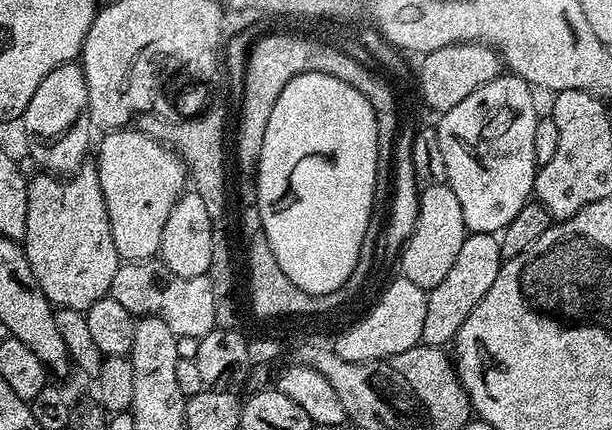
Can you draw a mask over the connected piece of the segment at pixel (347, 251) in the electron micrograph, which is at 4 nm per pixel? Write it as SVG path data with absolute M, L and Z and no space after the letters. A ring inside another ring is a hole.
M303 72L290 82L278 94L278 102L274 102L274 110L270 113L270 123L266 126L266 138L263 139L264 164L258 165L258 184L260 186L260 201L264 207L264 229L272 240L274 258L282 268L282 274L290 278L296 286L307 291L334 290L336 284L345 284L351 278L351 272L358 262L359 251L364 244L365 229L368 228L371 216L368 215L368 200L373 196L370 188L375 186L378 170L378 122L374 118L374 110L370 102L350 82L342 82L342 78L334 78L325 72Z

